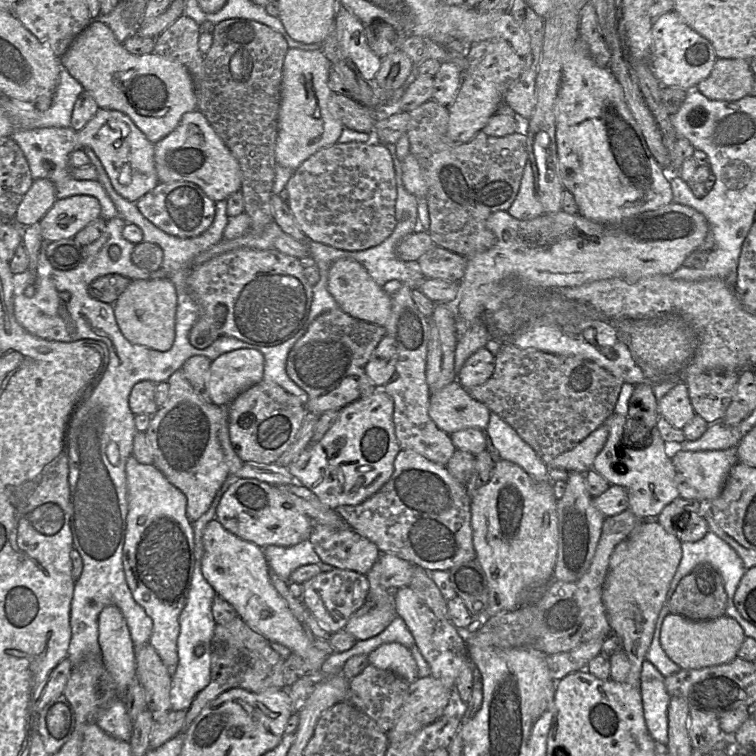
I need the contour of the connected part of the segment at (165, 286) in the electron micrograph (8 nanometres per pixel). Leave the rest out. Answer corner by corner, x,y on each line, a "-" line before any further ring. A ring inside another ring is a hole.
170,279
132,280
112,306
118,327
129,342
157,351
168,351
172,347
175,339
177,293

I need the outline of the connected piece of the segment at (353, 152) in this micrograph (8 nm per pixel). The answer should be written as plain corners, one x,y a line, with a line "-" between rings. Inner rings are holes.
337,142
325,147
294,171
285,188
297,225
315,242
363,251
380,245
395,229
395,169
391,153
381,142

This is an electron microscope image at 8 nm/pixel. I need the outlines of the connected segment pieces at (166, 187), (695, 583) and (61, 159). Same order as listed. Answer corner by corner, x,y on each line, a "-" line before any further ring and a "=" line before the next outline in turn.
186,181
159,183
136,202
150,222
165,233
180,238
196,237
205,232
215,219
215,203
198,185
=
709,564
697,565
679,582
668,600
669,614
693,621
709,621
724,616
727,594
720,574
=
39,128
18,129
10,136
23,151
31,171
32,178
48,179
56,187
57,199
64,199
76,195
90,195
95,197
101,205
101,217
105,221
118,217
117,208
103,186
97,180
77,180
72,176
70,155
76,149
77,131
67,128

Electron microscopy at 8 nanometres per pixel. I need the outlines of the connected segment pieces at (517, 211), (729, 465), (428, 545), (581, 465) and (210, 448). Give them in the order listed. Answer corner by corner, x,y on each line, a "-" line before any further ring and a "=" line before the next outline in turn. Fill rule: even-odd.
528,160
525,163
519,192
508,212
519,220
531,220
544,213
543,206
535,193
533,170
=
737,447
696,452
673,450
671,460
676,471
697,490
703,503
719,496
731,469
739,462
=
402,450
394,461
389,480
370,498
358,505
338,506
336,512
350,528
374,543
381,553
390,553
425,571
447,571
475,560
470,497
466,486
457,481
446,466
434,463
413,450
=
606,424
600,425
573,449
554,458
548,469
561,469
567,472
586,473
593,467
594,460
603,449
609,430
=
182,369
175,371
167,383
168,398
151,417
145,435
153,458
152,464
186,496
186,514
194,522
209,509
216,493
229,476
218,439
227,406
205,403

